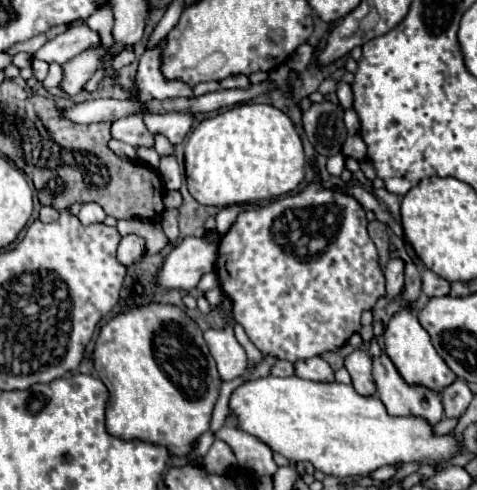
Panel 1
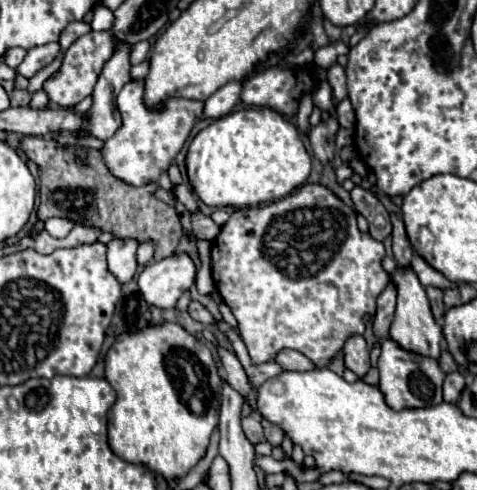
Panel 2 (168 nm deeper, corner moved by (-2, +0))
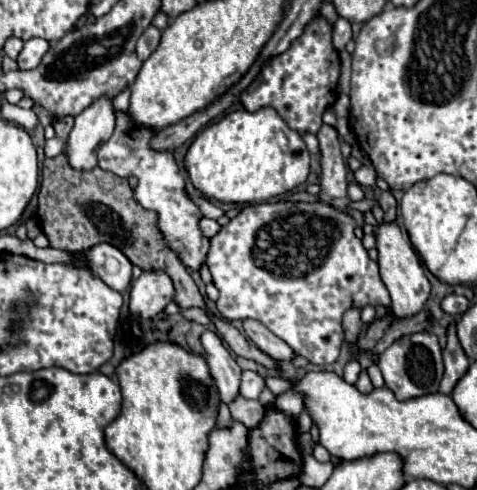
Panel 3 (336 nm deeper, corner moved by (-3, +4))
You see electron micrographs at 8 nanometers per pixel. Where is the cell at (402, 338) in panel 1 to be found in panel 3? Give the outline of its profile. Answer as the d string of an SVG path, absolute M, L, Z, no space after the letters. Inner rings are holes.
M395 223L391 225L381 225L377 229L377 249L379 249L379 269L381 269L381 279L391 295L391 311L397 319L407 319L417 315L427 299L429 299L429 291L431 285L423 273L421 261L413 249L413 245L409 241L403 239L399 227Z

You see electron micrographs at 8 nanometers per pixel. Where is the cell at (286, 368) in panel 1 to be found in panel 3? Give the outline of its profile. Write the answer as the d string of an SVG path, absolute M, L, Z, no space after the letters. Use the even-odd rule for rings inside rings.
M243 371L241 395L245 399L259 399L263 389L265 389L265 377L261 377L257 371Z

